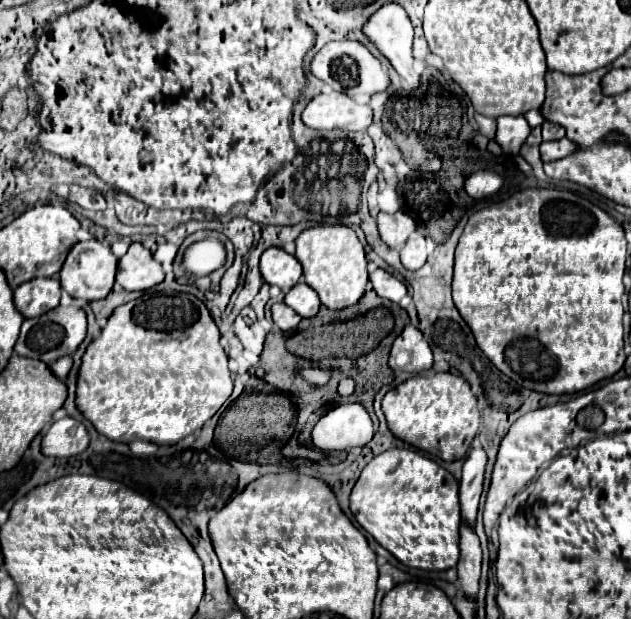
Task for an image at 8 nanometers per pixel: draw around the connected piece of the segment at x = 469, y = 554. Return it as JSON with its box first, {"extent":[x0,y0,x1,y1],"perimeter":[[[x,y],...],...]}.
{"extent":[457,522,481,596],"perimeter":[[[461,522],[459,542],[461,542],[461,558],[459,558],[459,564],[457,564],[457,572],[459,572],[461,590],[467,592],[469,596],[475,596],[479,574],[481,574],[479,536],[475,534],[473,528],[469,528],[469,524]]]}

